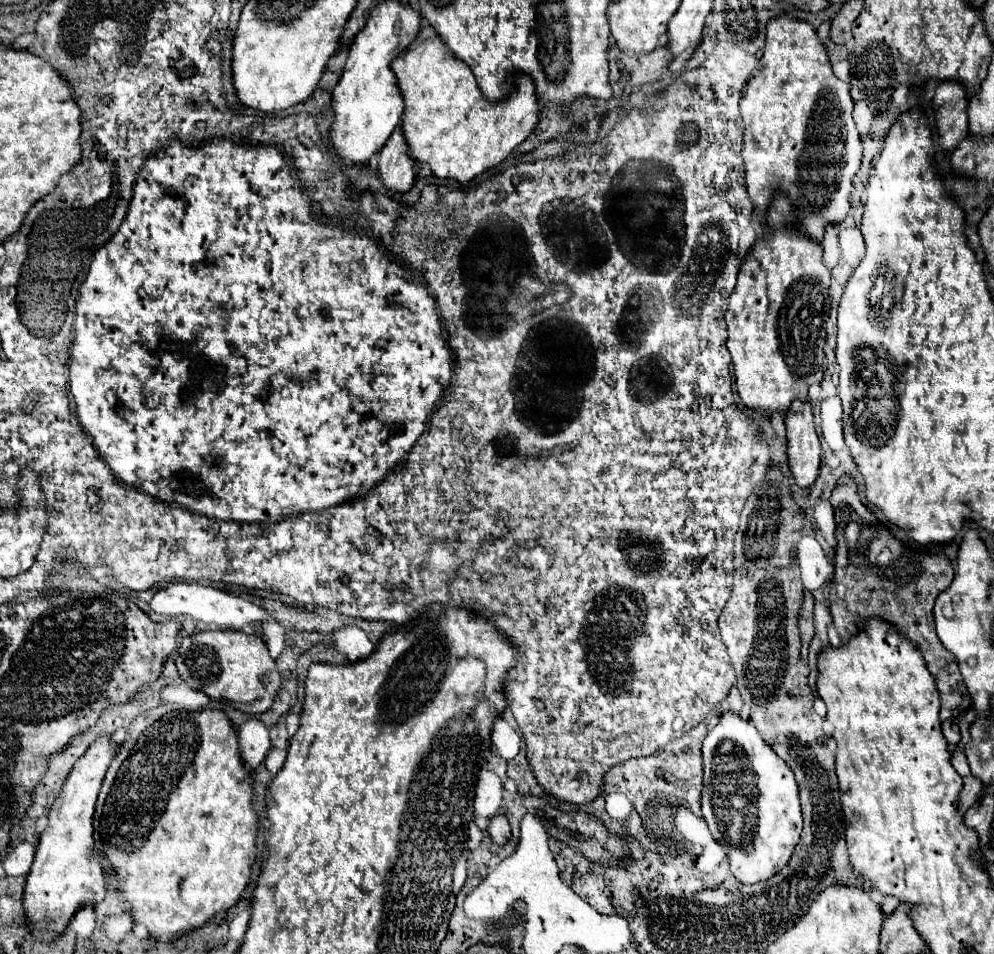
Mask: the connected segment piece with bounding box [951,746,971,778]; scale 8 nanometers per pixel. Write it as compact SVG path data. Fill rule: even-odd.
M957 746L957 750L955 750L955 754L953 754L953 758L951 758L951 764L953 764L953 768L963 776L963 778L967 778L971 772L969 772L969 766L967 766L967 760L965 760L965 754L961 752L961 748Z

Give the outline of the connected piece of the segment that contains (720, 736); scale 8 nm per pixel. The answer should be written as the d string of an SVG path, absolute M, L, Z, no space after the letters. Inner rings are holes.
M725 712L703 740L703 800L701 812L713 838L735 852L731 872L743 884L769 880L791 858L801 834L797 782L789 766L775 756L751 720ZM765 854L765 878L759 876L759 856Z

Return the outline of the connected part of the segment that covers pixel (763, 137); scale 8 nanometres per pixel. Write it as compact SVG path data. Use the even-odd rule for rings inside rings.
M781 14L771 24L767 24L763 58L759 60L757 72L751 76L741 96L741 116L745 122L743 160L747 172L747 190L761 224L765 224L765 210L775 190L789 194L797 208L801 230L813 240L823 240L825 224L845 220L849 212L851 178L857 174L863 156L851 110L853 100L849 94L849 84L841 82L833 74L827 48L821 44L817 30L809 22L791 14Z

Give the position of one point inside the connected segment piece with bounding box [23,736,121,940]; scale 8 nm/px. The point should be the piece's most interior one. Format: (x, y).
(66, 874)

